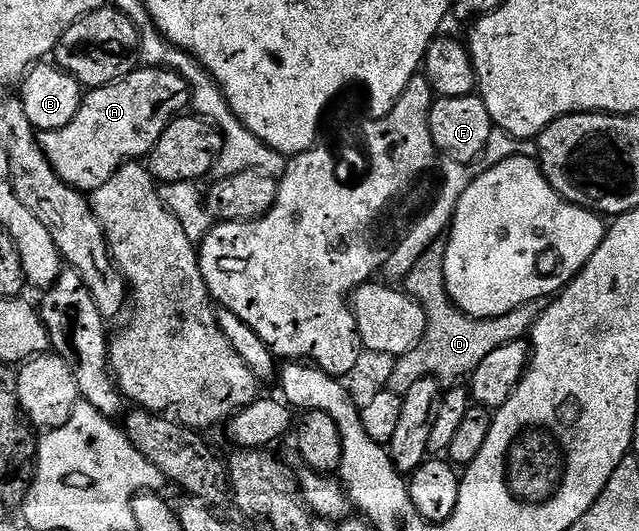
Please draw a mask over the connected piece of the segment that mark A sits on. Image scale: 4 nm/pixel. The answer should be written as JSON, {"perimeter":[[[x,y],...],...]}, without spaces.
{"perimeter":[[[138,68],[118,82],[101,86],[98,90],[89,90],[81,99],[81,107],[79,112],[75,112],[75,120],[71,120],[67,128],[40,131],[37,143],[59,180],[79,191],[92,192],[103,188],[103,184],[107,184],[113,173],[126,162],[141,160],[150,154],[155,144],[159,144],[159,136],[163,136],[163,132],[167,132],[172,122],[182,117],[190,106],[189,85],[177,71]]]}

